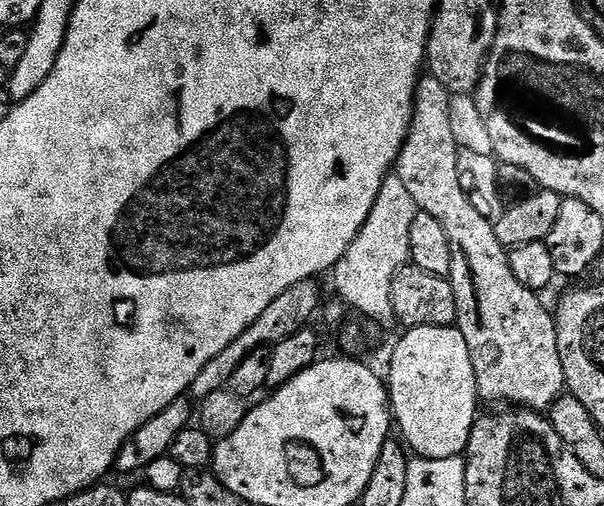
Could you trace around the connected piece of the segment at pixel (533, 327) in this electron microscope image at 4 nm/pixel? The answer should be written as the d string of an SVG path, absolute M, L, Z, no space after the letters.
M425 74L417 81L417 91L413 102L413 119L409 122L409 132L405 136L405 141L401 147L401 152L397 156L395 165L395 175L402 180L404 186L407 186L408 193L414 198L418 209L427 214L431 214L431 218L436 218L447 232L448 241L451 242L452 252L452 270L449 279L452 282L452 290L455 292L456 304L456 327L460 333L467 338L467 350L471 354L471 366L475 366L475 382L477 383L477 394L482 401L490 400L493 404L509 404L505 406L520 406L525 410L547 410L553 404L558 396L566 391L565 375L563 374L563 362L559 358L559 338L557 337L557 321L554 313L549 312L541 305L542 297L538 293L533 292L523 286L521 282L516 281L515 274L512 274L509 264L508 249L504 248L495 236L492 221L482 218L479 210L475 210L475 206L471 206L469 201L469 193L466 185L463 183L463 177L457 168L457 153L459 151L455 142L455 134L451 134L451 106L449 105L451 97L449 92L443 86L443 82L439 82L439 78Z

